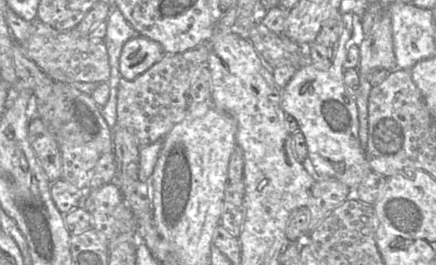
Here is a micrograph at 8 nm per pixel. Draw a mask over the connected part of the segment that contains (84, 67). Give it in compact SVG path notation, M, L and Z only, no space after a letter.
M36 19L32 22L32 34L20 43L26 55L54 82L74 83L108 83L110 65L107 49L103 42L95 43L89 37L82 36L77 29L57 31Z

